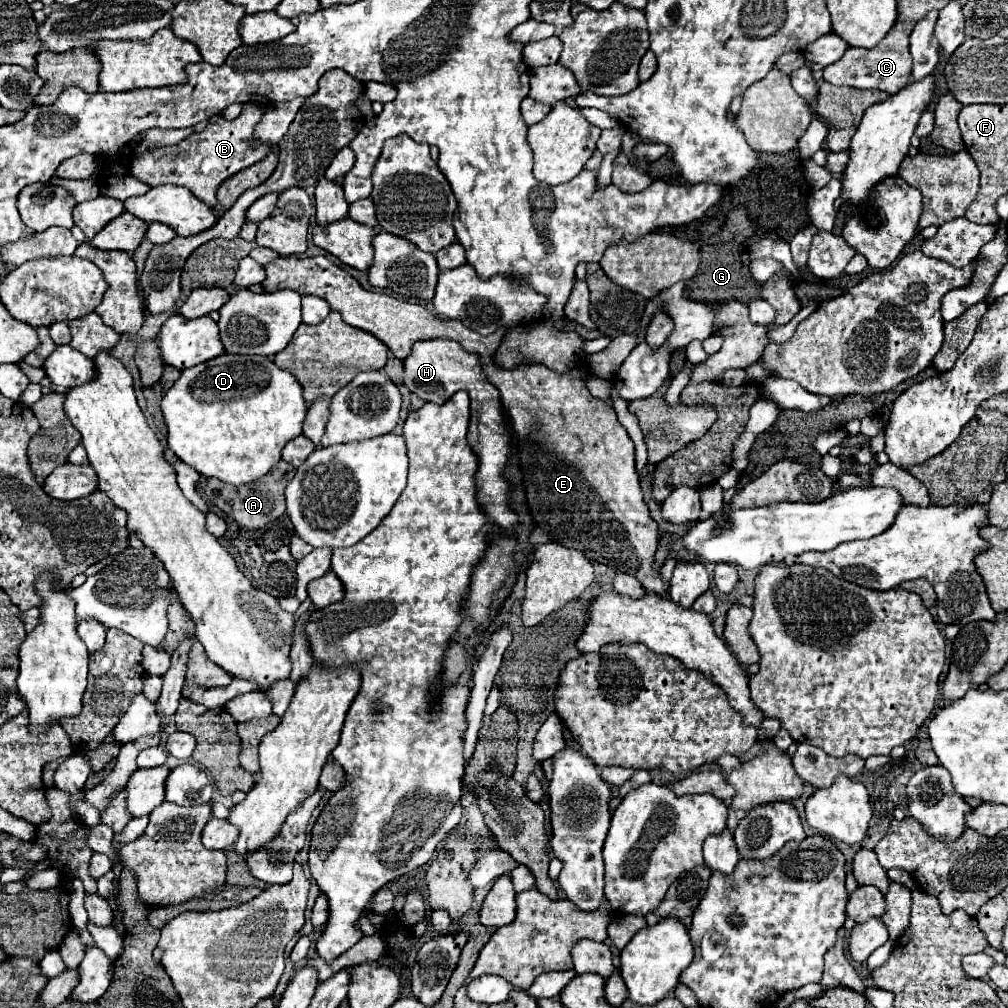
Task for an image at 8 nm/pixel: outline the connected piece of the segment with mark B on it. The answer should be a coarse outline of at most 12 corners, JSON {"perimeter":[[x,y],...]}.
{"perimeter":[[262,105],[138,153],[130,175],[218,207],[226,177],[276,151],[254,141]]}

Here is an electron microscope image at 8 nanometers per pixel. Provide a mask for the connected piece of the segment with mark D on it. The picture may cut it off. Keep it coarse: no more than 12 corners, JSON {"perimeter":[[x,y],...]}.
{"perimeter":[[220,355],[162,399],[168,447],[244,485],[302,433],[272,357]]}

